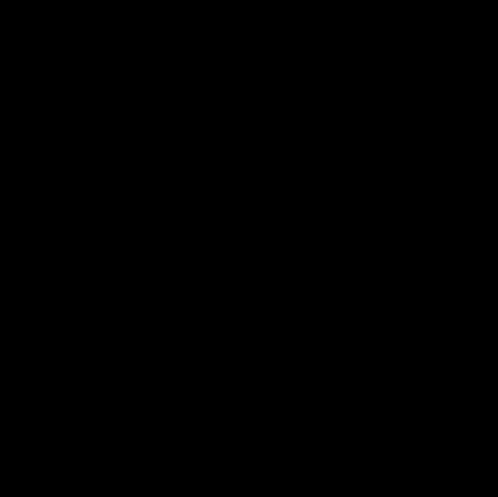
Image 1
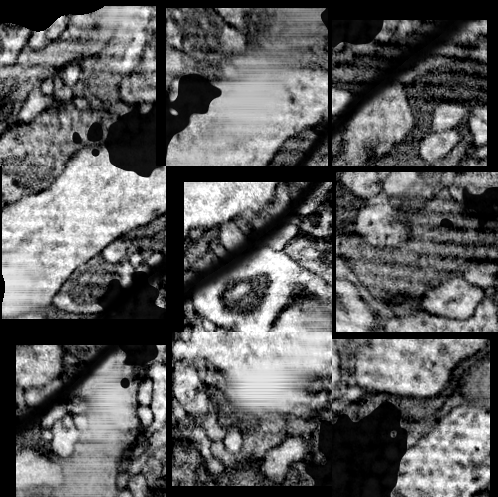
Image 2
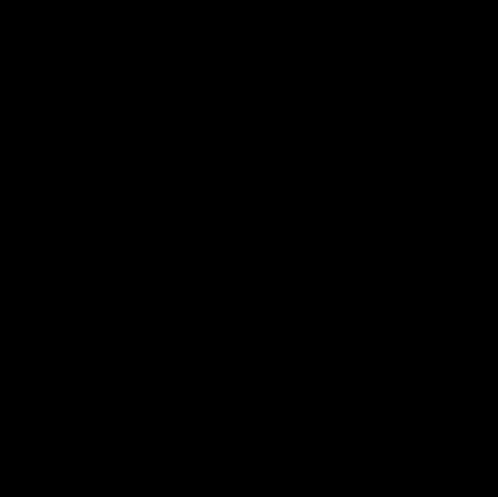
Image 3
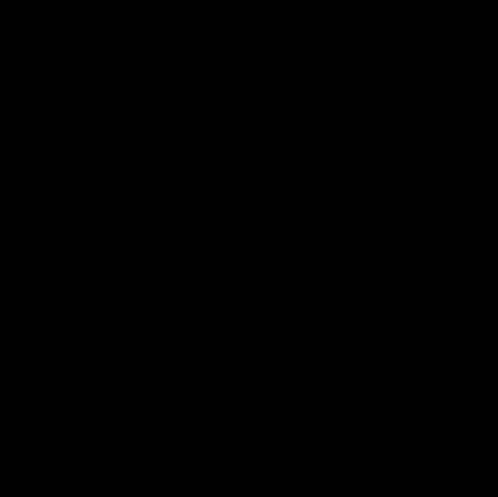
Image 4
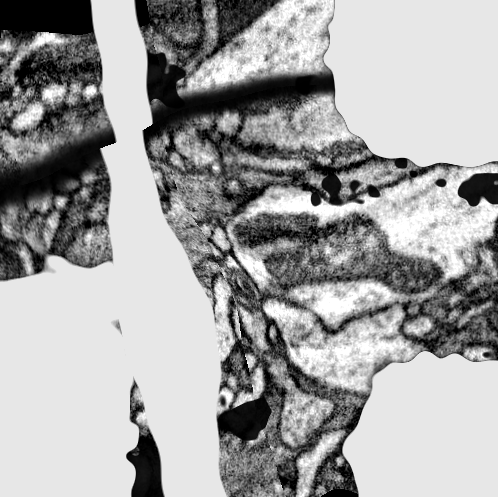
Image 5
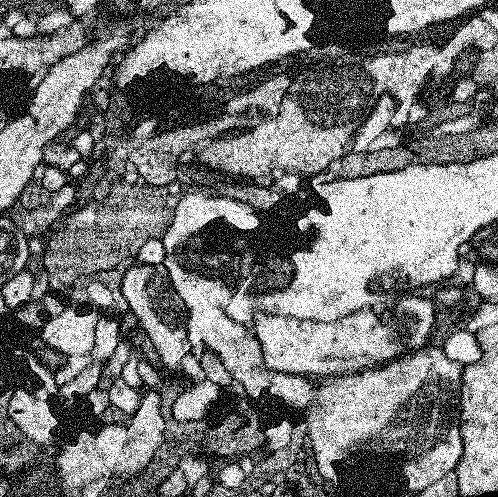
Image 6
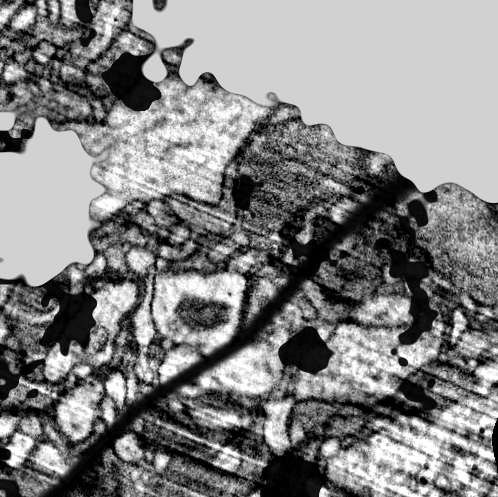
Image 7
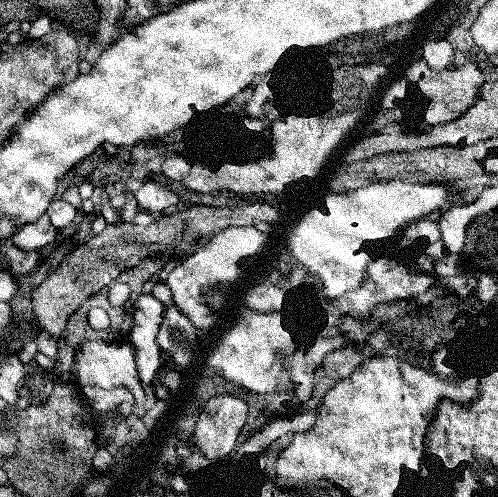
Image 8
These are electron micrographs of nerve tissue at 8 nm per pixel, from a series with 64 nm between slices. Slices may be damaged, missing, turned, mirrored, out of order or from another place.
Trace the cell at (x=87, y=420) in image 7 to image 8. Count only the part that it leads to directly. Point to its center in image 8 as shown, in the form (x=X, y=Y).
(x=101, y=401)

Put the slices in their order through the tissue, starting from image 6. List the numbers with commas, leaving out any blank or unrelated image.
6, 5, 8, 2, 7

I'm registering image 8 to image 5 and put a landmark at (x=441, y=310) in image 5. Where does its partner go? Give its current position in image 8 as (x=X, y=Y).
(x=334, y=322)

